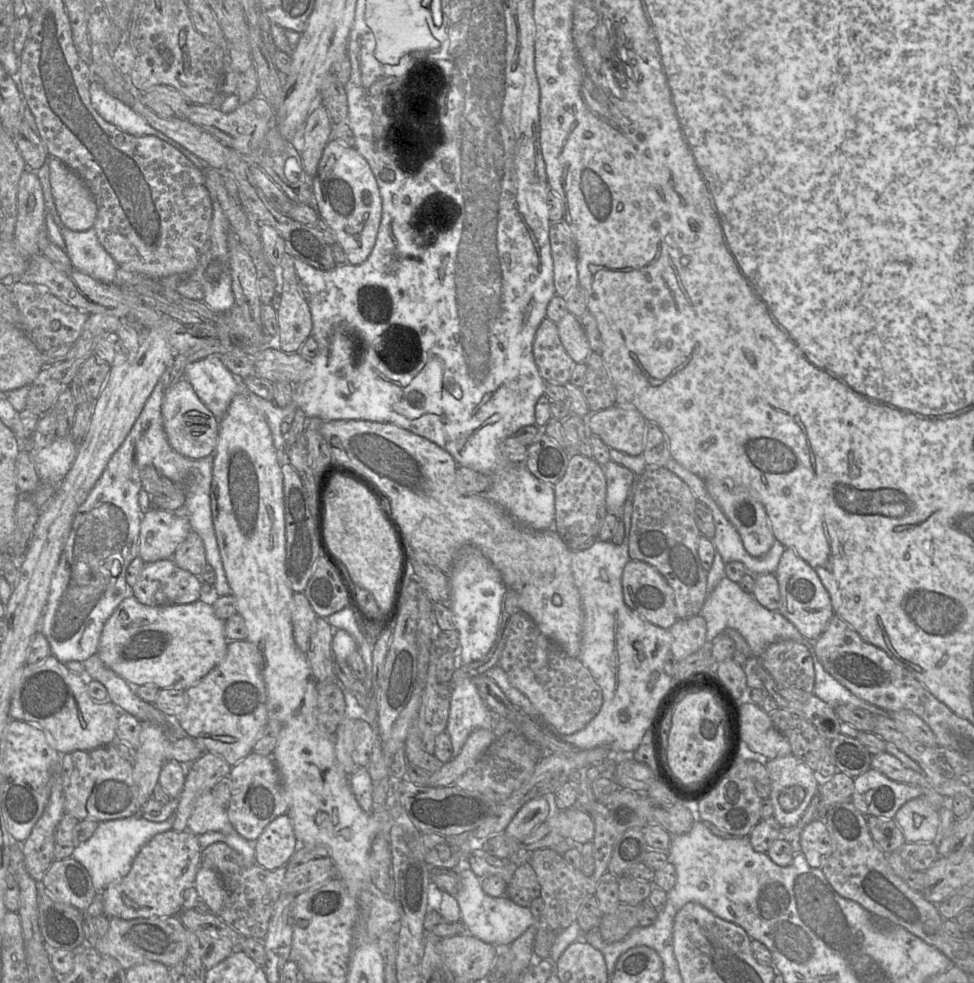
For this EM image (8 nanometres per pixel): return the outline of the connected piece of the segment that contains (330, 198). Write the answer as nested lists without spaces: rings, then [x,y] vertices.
[[[330,139],[312,180],[312,192],[319,217],[334,231],[348,263],[362,264],[375,247],[383,211],[379,188],[366,159],[355,147]]]

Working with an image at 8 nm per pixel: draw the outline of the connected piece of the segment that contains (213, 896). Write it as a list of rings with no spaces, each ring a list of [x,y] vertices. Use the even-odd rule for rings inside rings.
[[[200,867],[196,874],[194,888],[199,899],[206,903],[211,913],[218,914],[223,909],[227,891],[216,871]]]

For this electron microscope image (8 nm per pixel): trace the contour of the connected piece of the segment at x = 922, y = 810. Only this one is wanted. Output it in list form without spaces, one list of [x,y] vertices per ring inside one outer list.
[[[920,796],[907,801],[893,817],[908,843],[938,841],[939,811]]]

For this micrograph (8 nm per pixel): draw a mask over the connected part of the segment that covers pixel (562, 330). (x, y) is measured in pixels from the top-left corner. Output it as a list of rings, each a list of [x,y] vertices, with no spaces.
[[[567,312],[556,326],[561,343],[571,359],[575,363],[586,363],[592,350],[580,319]]]

